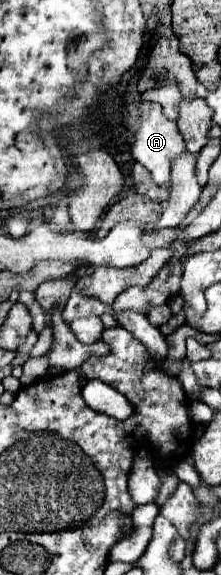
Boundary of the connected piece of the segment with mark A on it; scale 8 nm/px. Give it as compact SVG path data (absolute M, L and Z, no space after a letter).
M140 102L140 122L136 130L132 132L132 144L130 144L132 156L136 162L140 162L154 178L158 186L170 186L170 164L174 156L178 156L184 150L184 140L176 128L176 122L168 120L162 114L162 108L154 102Z

